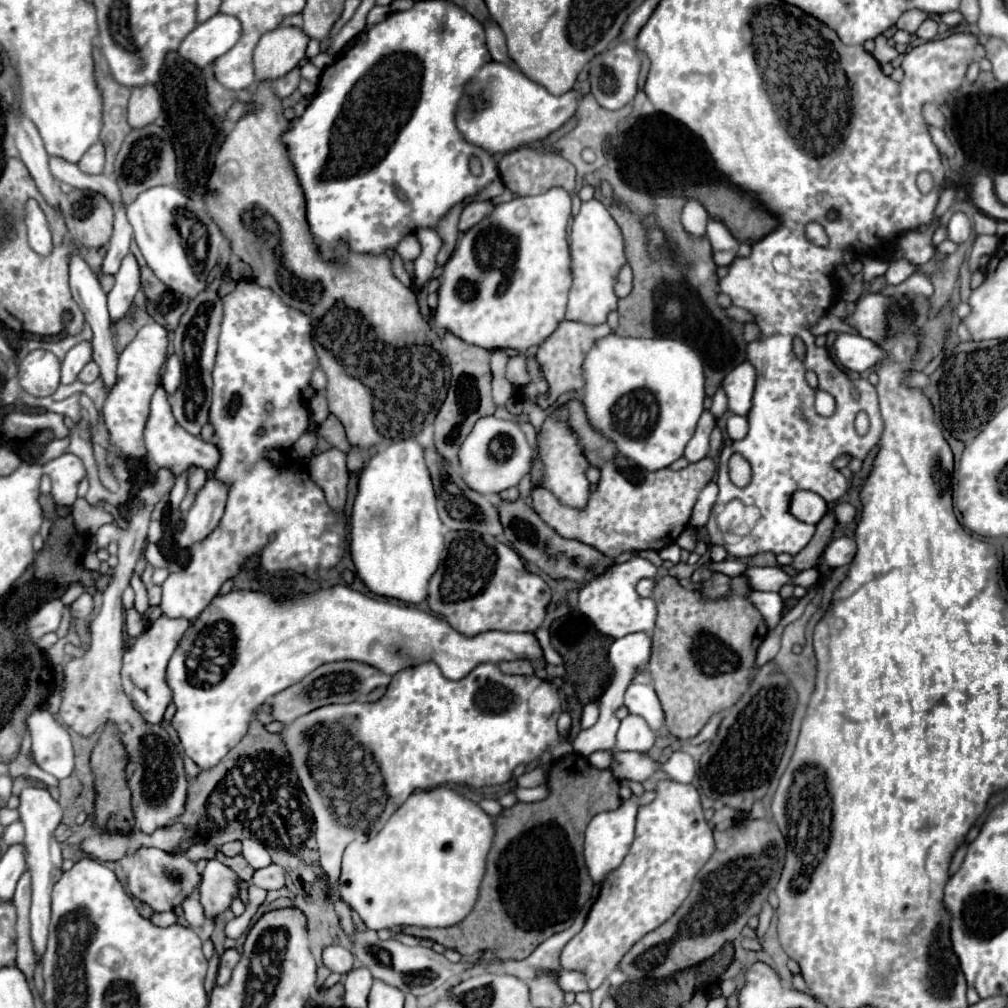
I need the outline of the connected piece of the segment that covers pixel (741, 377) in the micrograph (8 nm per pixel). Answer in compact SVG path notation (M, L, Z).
M741 363L725 375L723 385L729 399L729 411L735 415L747 415L751 409L751 395L755 389L755 369L751 363Z

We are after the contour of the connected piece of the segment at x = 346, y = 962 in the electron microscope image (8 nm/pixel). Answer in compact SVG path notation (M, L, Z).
M331 945L323 951L323 963L333 971L333 973L349 973L353 969L353 955L341 945Z

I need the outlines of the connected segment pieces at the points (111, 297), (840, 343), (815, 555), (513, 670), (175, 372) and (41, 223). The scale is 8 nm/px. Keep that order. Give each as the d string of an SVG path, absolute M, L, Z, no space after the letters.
M129 253L121 261L121 267L115 273L115 287L107 295L109 313L113 321L119 321L127 315L137 291L139 291L139 265L137 265L135 255Z
M851 333L837 335L835 353L837 353L841 367L857 371L857 373L863 373L875 367L885 355L879 343L865 339L861 335L851 335Z
M829 511L829 513L821 519L821 523L817 525L817 531L815 531L811 543L809 543L799 555L795 555L793 567L799 569L799 571L809 569L809 567L817 567L817 563L821 561L821 557L823 557L823 553L825 553L825 549L827 549L827 545L829 545L829 541L831 541L831 535L833 535L835 527L837 527L835 513Z
M511 661L511 663L501 663L499 669L505 673L505 675L527 675L527 677L533 677L535 671L531 667L529 661Z
M171 355L165 363L165 373L163 373L163 389L167 393L175 391L179 387L181 381L181 363L177 359L177 355Z
M29 199L25 203L25 223L27 223L27 235L29 235L29 245L39 253L39 255L49 255L53 251L53 239L51 239L51 229L47 223L45 213L37 205L35 199Z

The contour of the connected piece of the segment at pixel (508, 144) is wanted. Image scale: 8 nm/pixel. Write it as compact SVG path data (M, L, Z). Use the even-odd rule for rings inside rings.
M497 61L485 63L464 92L455 115L457 129L465 141L491 155L505 155L545 139L575 113L581 99L581 93L575 89L559 97L551 95L547 89L527 79L519 69ZM475 99L479 99L479 107L475 107Z

